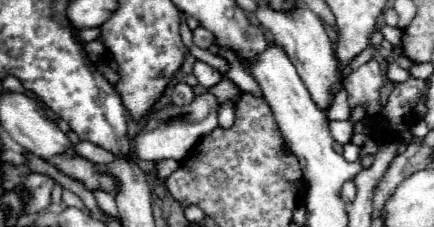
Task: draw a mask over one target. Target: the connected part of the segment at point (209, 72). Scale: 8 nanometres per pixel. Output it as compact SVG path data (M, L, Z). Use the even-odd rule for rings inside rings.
M200 60L194 64L194 76L198 78L198 82L204 88L212 88L214 84L218 84L222 80L222 74L218 70L214 70L212 66L208 66L208 64L200 62Z

